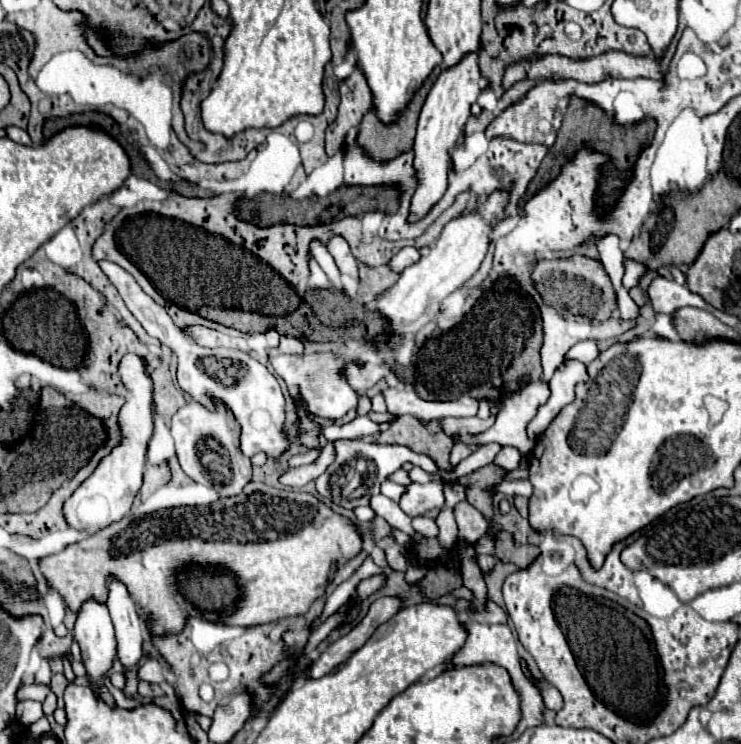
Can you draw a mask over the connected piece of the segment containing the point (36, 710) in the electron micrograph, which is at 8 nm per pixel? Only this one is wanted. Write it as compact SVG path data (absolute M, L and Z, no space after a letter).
M30 700L18 702L18 708L16 708L16 720L18 722L34 724L42 716L44 716L44 712L42 712L42 704L40 702L30 702Z

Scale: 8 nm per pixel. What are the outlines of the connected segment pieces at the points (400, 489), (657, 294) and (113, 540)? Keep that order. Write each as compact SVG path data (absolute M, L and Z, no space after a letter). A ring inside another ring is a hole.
M388 480L388 482L382 484L382 494L388 496L390 500L394 500L394 502L400 502L400 498L402 498L404 492L406 492L406 488L404 488L404 486L398 486L398 484L392 482L392 480Z
M654 278L650 284L650 300L652 300L652 308L658 314L670 314L680 306L696 306L696 308L708 308L706 302L698 296L692 294L690 290L686 290L680 284L672 284L666 278Z
M250 482L250 484L244 488L242 494L230 496L230 498L220 498L220 500L216 500L216 502L212 502L212 504L206 504L206 506L194 506L194 504L192 504L192 506L184 506L184 504L180 504L180 506L176 506L176 508L168 508L168 510L160 512L158 516L134 516L134 514L124 516L120 522L112 524L110 528L100 530L100 532L96 532L96 534L92 534L92 536L88 536L88 538L76 542L76 544L66 546L66 548L64 548L62 552L58 552L58 554L50 554L50 556L42 558L42 560L40 560L40 576L48 582L48 586L50 586L52 590L56 590L56 592L64 598L66 608L68 608L72 614L78 614L78 610L82 610L82 602L86 602L86 600L90 600L90 598L94 598L96 602L106 604L106 594L108 594L108 584L106 584L106 580L108 580L110 574L116 576L116 578L130 590L130 596L134 598L134 604L138 606L140 618L144 620L144 624L146 624L146 628L148 628L150 640L154 642L156 638L178 636L178 634L184 630L184 626L188 624L190 612L196 612L196 614L198 614L202 620L206 620L206 622L216 622L216 624L222 622L222 624L228 624L228 626L258 626L258 624L276 622L276 620L286 618L286 616L300 616L300 614L306 614L308 608L312 606L312 602L324 594L324 588L328 586L328 580L330 580L330 568L332 568L334 560L338 560L338 558L352 558L352 556L356 556L360 550L362 550L362 538L360 538L360 532L356 530L356 526L354 526L348 518L344 518L344 516L340 516L340 514L334 514L334 512L332 512L326 504L322 504L316 496L306 494L306 492L276 490L276 488L270 488L270 486L260 484L260 482ZM190 566L198 566L198 568L202 568L204 572L212 572L212 574L214 574L214 572L232 574L232 576L236 578L236 584L238 584L238 588L242 590L242 598L234 604L232 612L218 614L218 612L200 610L200 608L196 608L194 604L190 604L188 598L184 598L184 594L182 594L182 590L180 590L180 576L182 576Z

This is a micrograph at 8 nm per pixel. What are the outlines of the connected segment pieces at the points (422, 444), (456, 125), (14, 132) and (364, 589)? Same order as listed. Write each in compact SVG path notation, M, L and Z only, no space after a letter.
M400 416L392 426L382 432L376 440L378 444L400 444L418 454L430 456L440 470L452 470L450 458L450 438L444 432L430 434L422 422L414 416Z
M468 54L460 64L442 70L438 80L434 82L426 104L420 112L418 120L418 132L414 140L414 170L418 186L414 190L412 202L410 202L410 214L408 222L418 222L426 218L426 214L432 210L434 204L440 202L448 188L448 172L452 168L452 152L458 146L460 138L464 136L464 124L470 118L470 106L476 102L480 94L480 70L478 70L478 56Z
M10 126L10 128L6 128L6 132L8 132L10 140L14 140L18 144L24 144L24 146L32 146L32 140L30 140L30 136L28 136L26 130L16 128L16 126Z
M380 574L380 576L372 576L372 578L368 578L368 580L362 580L360 586L358 586L358 590L354 592L352 598L358 598L358 602L362 602L364 598L368 598L368 596L374 594L376 590L380 590L382 584L384 584L384 580L386 580L384 574Z

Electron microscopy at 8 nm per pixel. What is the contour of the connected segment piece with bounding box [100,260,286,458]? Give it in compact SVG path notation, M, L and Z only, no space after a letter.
M106 260L100 262L100 268L112 280L112 284L120 292L124 304L128 306L132 316L142 324L142 328L150 336L158 338L162 344L168 344L176 352L180 388L208 408L214 408L208 396L224 400L224 404L234 412L238 424L242 426L240 448L246 456L252 456L256 452L266 452L268 458L278 458L286 450L286 436L282 432L284 418L286 418L284 416L286 400L282 396L278 380L268 372L268 368L238 350L226 350L226 348L210 350L210 348L196 346L176 328L176 324L166 314L166 310L142 292L142 288L134 282L134 278L126 270L122 270L118 264L112 264Z

